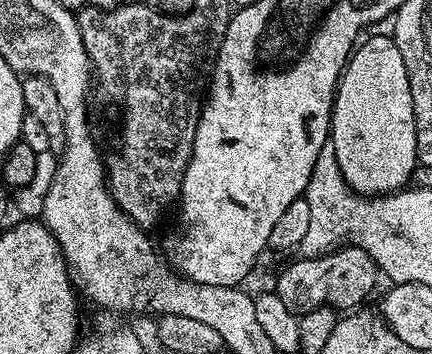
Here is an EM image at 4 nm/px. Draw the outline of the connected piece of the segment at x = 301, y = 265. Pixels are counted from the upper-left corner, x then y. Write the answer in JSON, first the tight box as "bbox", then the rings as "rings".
{"bbox":[276,246,380,314],"rings":[[[351,246],[341,250],[333,250],[325,255],[310,259],[298,258],[278,276],[276,291],[280,302],[288,306],[288,310],[301,314],[317,308],[333,308],[335,310],[354,310],[370,296],[370,291],[378,284],[380,271],[374,259],[365,252]]]}

